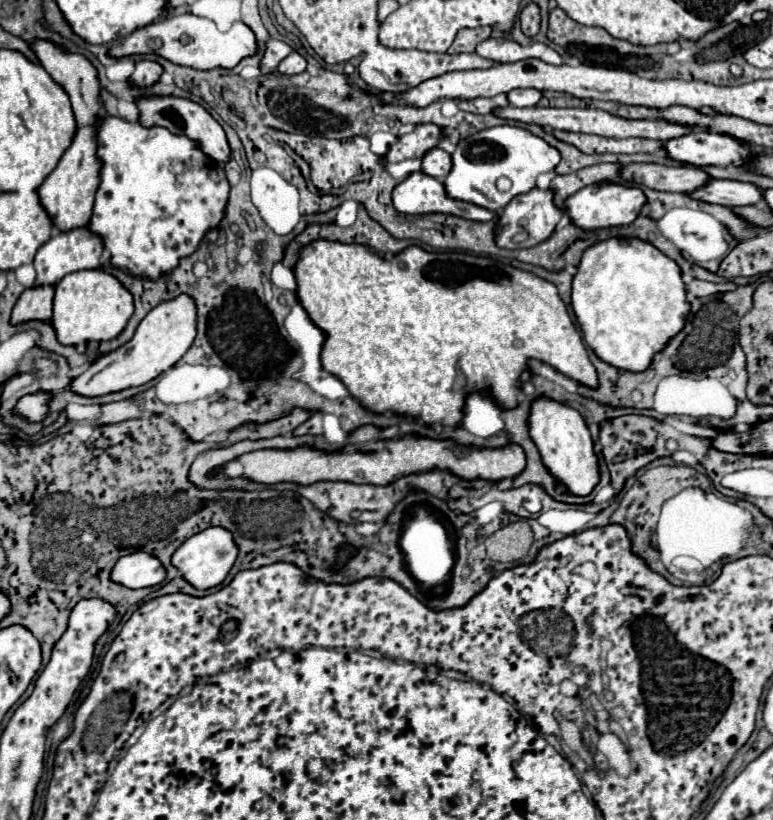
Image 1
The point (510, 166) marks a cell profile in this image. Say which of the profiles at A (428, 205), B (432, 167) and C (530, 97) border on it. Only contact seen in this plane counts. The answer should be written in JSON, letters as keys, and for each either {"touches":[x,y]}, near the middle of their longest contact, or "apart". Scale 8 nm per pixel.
{"A":{"touches":[465,201]},"B":{"touches":[450,168]},"C":"apart"}

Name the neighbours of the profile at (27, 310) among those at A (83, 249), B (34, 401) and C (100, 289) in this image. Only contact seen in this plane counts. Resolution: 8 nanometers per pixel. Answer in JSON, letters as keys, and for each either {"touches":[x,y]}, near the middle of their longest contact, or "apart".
{"A":{"touches":[43,285]},"B":"apart","C":{"touches":[52,304]}}

